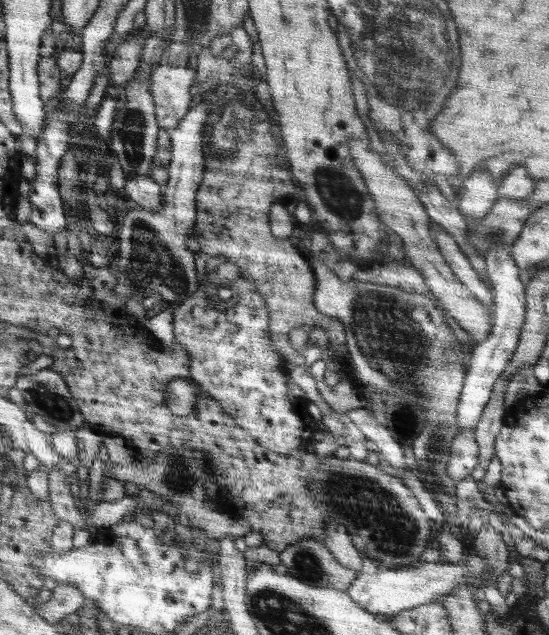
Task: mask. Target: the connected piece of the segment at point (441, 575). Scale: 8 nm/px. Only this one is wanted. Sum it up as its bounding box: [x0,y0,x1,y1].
[348,549,487,614]

